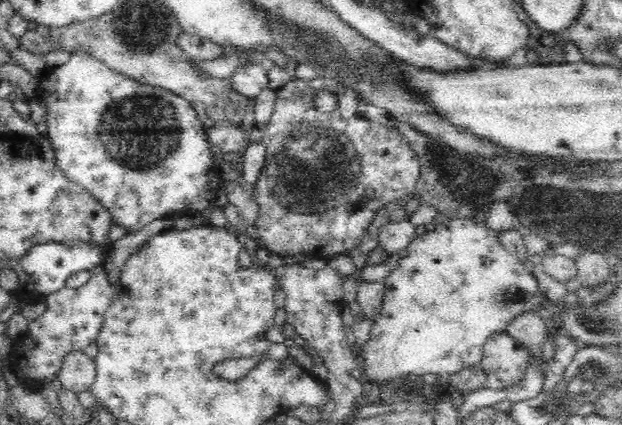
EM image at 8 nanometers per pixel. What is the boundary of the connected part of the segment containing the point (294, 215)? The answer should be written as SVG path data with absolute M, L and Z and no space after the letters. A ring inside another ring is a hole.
M320 75L309 81L293 78L276 91L278 96L273 115L262 131L262 142L267 150L265 163L249 189L258 205L258 214L252 222L256 234L267 251L276 256L328 260L346 255L362 244L378 210L414 193L422 172L420 158L401 132L376 124L358 110L362 103L358 93L328 76ZM324 88L338 93L338 110L332 114L318 112L313 105L314 95Z

